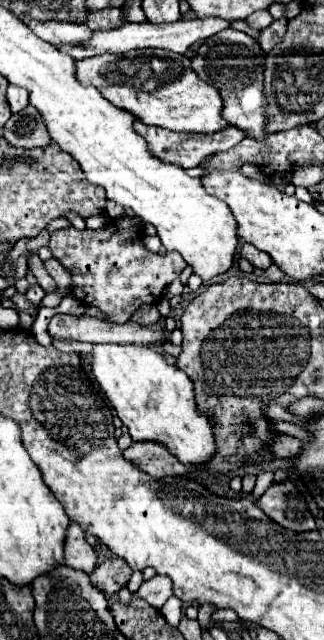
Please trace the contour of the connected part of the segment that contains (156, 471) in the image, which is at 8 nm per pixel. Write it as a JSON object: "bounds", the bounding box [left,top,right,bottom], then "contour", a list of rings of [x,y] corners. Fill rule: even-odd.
{"bounds":[124,442,194,478],"contour":[[[134,442],[124,450],[124,458],[142,468],[152,478],[184,476],[188,472],[194,472],[192,466],[180,464],[162,444],[156,442]]]}

